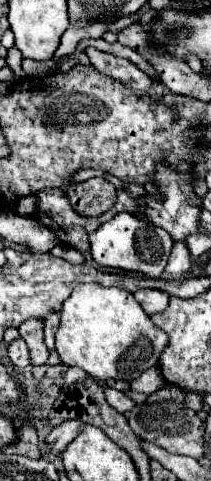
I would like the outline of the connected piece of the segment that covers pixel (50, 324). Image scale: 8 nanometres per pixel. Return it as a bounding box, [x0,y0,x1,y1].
[43,312,59,352]

